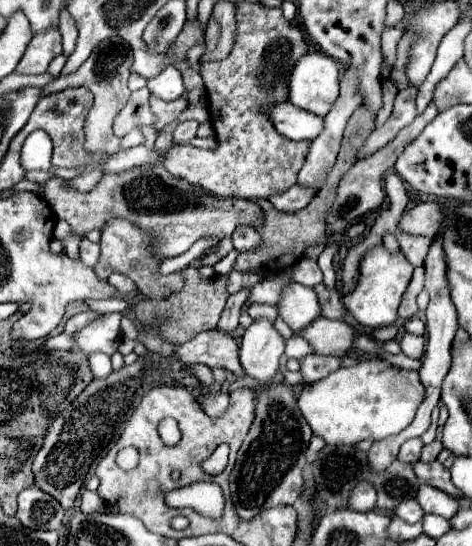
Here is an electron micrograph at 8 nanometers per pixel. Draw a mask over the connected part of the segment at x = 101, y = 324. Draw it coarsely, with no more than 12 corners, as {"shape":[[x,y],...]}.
{"shape":[[120,313],[76,333],[76,347],[112,355],[120,345]]}

